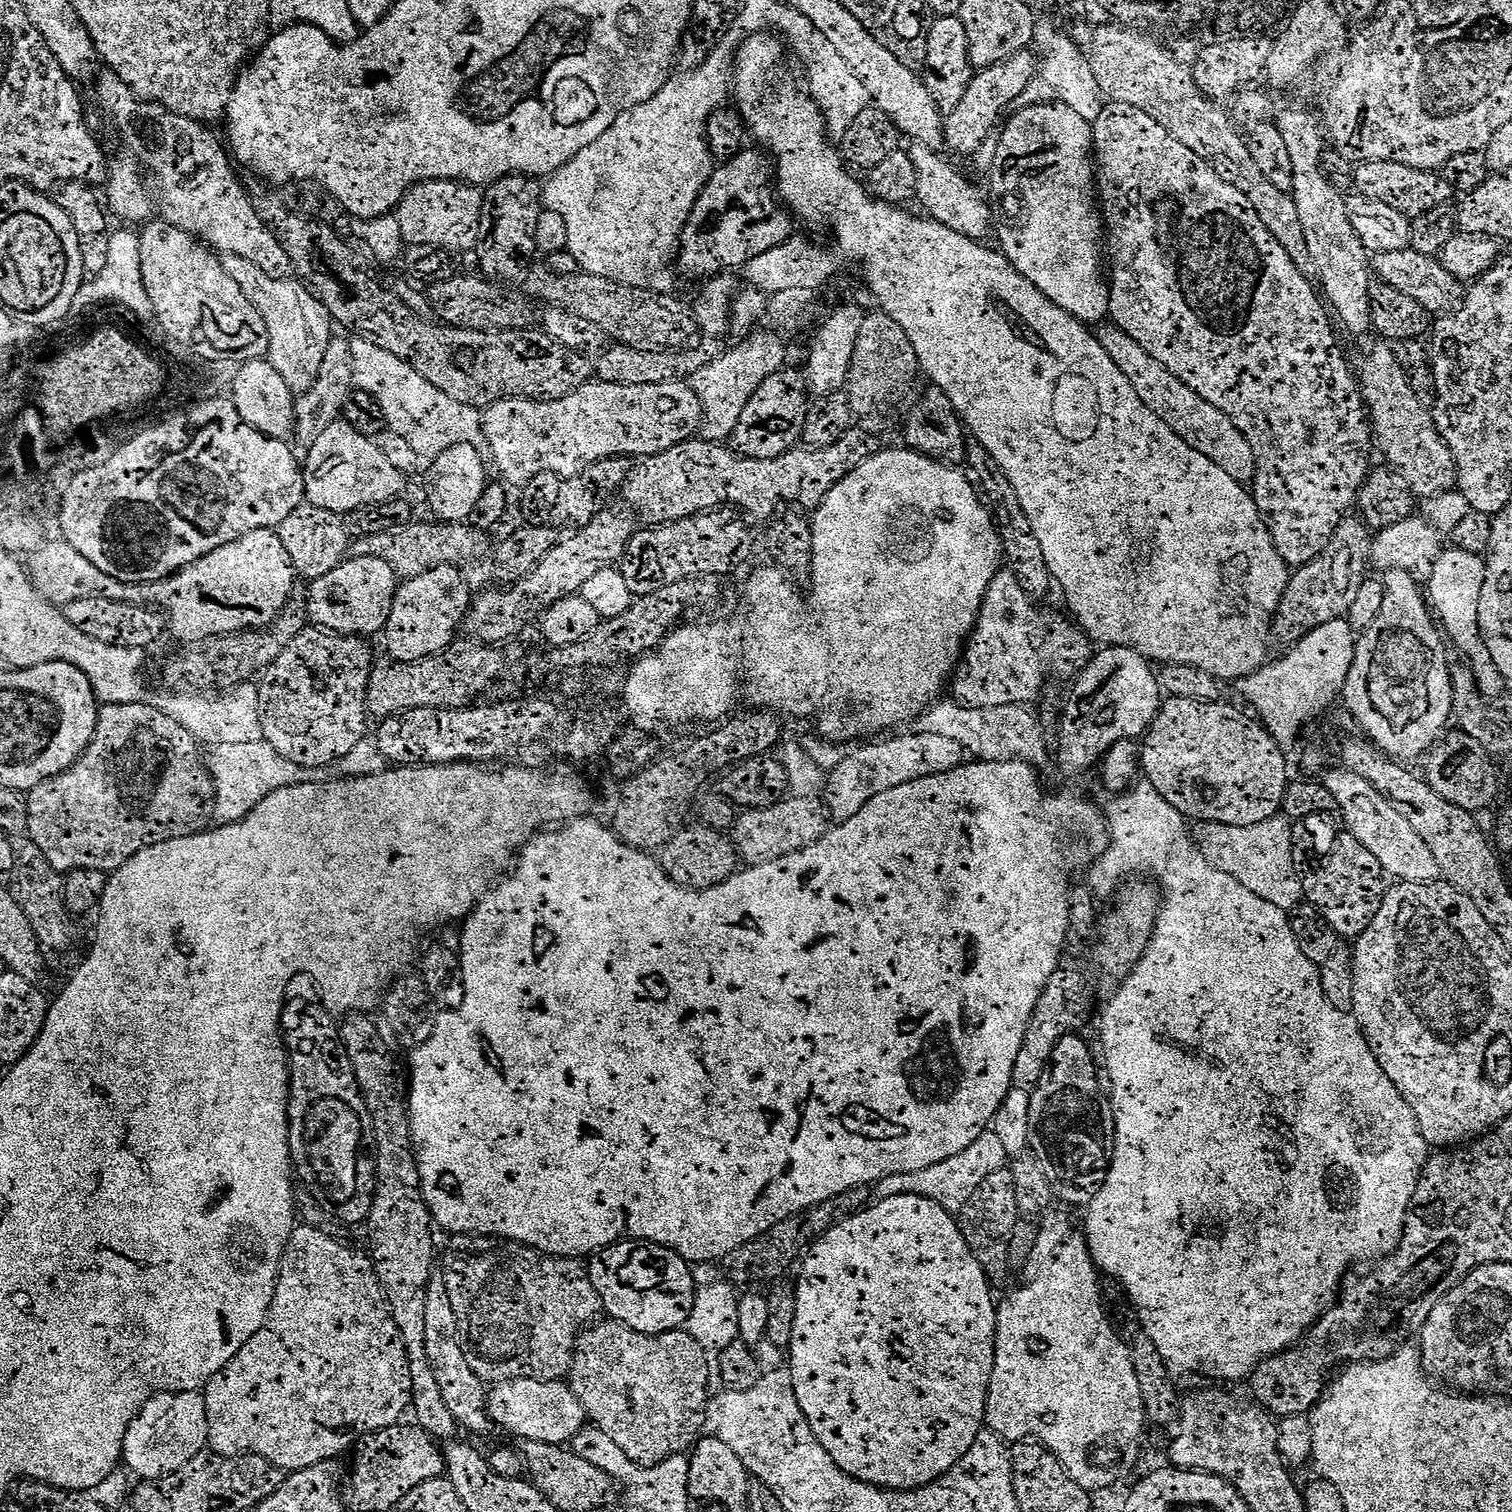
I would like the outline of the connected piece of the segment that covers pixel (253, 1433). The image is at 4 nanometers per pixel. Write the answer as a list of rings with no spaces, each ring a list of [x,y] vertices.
[[[293,1227],[280,1259],[276,1289],[266,1322],[258,1330],[258,1334],[254,1334],[254,1338],[250,1338],[250,1342],[246,1342],[246,1346],[242,1346],[242,1350],[232,1356],[231,1362],[218,1374],[214,1374],[212,1381],[202,1389],[204,1416],[208,1419],[207,1447],[211,1451],[223,1456],[261,1456],[266,1458],[266,1462],[274,1462],[274,1466],[291,1474],[318,1462],[343,1457],[343,1452],[347,1453],[361,1436],[369,1436],[371,1432],[389,1428],[405,1419],[404,1411],[407,1413],[412,1403],[408,1351],[402,1342],[402,1334],[394,1322],[392,1311],[388,1309],[388,1302],[384,1299],[384,1289],[380,1286],[380,1279],[376,1277],[372,1257],[361,1252],[339,1244],[334,1237],[327,1236],[316,1228]]]

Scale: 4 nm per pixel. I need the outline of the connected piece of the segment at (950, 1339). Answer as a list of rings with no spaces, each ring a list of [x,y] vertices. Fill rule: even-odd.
[[[952,1244],[952,1248],[956,1248],[956,1252],[952,1252],[952,1256],[956,1256],[956,1260],[952,1260],[952,1256],[928,1256],[928,1260],[924,1260],[924,1264],[928,1264],[928,1272],[908,1272],[908,1268],[900,1268],[900,1264],[896,1264],[896,1268],[892,1268],[892,1260],[888,1260],[888,1264],[872,1264],[872,1260],[864,1260],[864,1256],[820,1256],[820,1248],[811,1247],[807,1249],[803,1259],[799,1261],[798,1272],[800,1268],[800,1276],[795,1277],[796,1313],[794,1314],[794,1334],[792,1335],[791,1344],[786,1349],[786,1355],[788,1355],[786,1364],[792,1374],[794,1394],[797,1397],[798,1406],[802,1406],[802,1414],[806,1414],[806,1422],[810,1426],[810,1430],[818,1438],[818,1442],[824,1447],[826,1454],[830,1454],[830,1458],[834,1458],[836,1465],[847,1476],[852,1476],[855,1480],[863,1480],[865,1484],[898,1492],[911,1492],[913,1488],[925,1488],[927,1484],[933,1484],[938,1477],[945,1476],[968,1453],[970,1446],[976,1440],[976,1435],[981,1432],[982,1425],[985,1423],[984,1411],[988,1405],[987,1388],[990,1386],[990,1378],[994,1374],[992,1363],[994,1362],[994,1350],[996,1349],[996,1309],[998,1304],[995,1299],[992,1301],[992,1288],[988,1285],[989,1273],[982,1270],[982,1266],[978,1262],[978,1258],[974,1258],[970,1246],[968,1244]],[[956,1264],[960,1264],[960,1268],[964,1268],[964,1272],[952,1272],[952,1268],[956,1268]]]

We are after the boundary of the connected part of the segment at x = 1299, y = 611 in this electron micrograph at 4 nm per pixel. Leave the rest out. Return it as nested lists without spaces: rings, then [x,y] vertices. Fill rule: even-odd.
[[[1345,518],[1341,520],[1340,525],[1334,530],[1334,534],[1332,535],[1332,543],[1328,545],[1328,549],[1322,553],[1317,560],[1314,562],[1310,562],[1309,564],[1303,564],[1301,568],[1295,569],[1289,575],[1288,578],[1288,585],[1286,586],[1286,590],[1282,594],[1282,598],[1280,599],[1280,605],[1276,608],[1276,615],[1272,618],[1272,623],[1270,625],[1270,632],[1273,637],[1276,636],[1278,639],[1284,643],[1284,646],[1291,646],[1293,644],[1297,644],[1299,640],[1303,638],[1303,636],[1310,635],[1315,628],[1321,628],[1322,626],[1326,626],[1327,624],[1335,624],[1337,622],[1343,621],[1345,619],[1344,616],[1347,614],[1348,611],[1351,610],[1352,607],[1356,604],[1356,599],[1360,596],[1360,587],[1364,584],[1364,564],[1366,568],[1366,561],[1369,559],[1370,552],[1369,552],[1369,544],[1370,544],[1370,529],[1367,524],[1364,523],[1363,520],[1359,518]]]

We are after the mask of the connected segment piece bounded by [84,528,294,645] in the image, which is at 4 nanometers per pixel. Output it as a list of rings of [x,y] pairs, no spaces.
[[[263,528],[262,530],[254,530],[250,534],[246,534],[242,538],[238,538],[234,542],[230,542],[226,546],[222,546],[218,550],[214,550],[210,554],[206,554],[198,562],[189,564],[188,567],[180,569],[174,576],[168,577],[167,580],[155,580],[152,584],[134,584],[132,582],[122,582],[118,578],[110,578],[110,574],[102,574],[102,570],[98,570],[98,566],[88,568],[88,572],[84,572],[84,576],[88,576],[88,580],[84,580],[84,588],[88,588],[88,595],[92,592],[104,592],[104,596],[116,596],[116,602],[126,602],[127,604],[142,604],[151,606],[164,613],[167,623],[170,625],[170,632],[177,636],[181,645],[194,644],[199,645],[201,642],[207,642],[214,636],[227,636],[229,632],[247,632],[249,630],[259,630],[267,628],[271,624],[273,618],[282,610],[282,606],[288,600],[289,594],[292,592],[294,583],[294,569],[290,562],[290,554],[286,554],[286,546],[282,546],[279,535],[273,529]]]

